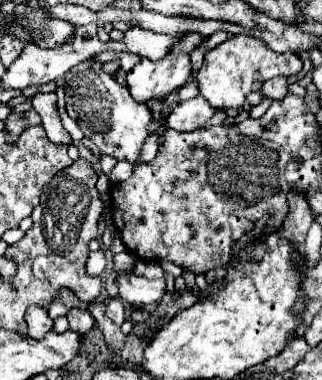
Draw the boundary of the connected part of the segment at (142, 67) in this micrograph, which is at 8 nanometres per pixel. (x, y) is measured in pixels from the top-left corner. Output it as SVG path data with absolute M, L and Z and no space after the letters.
M179 45L161 61L139 61L127 73L127 87L137 103L147 105L153 99L163 101L171 91L187 83L191 75L189 55L181 53Z

